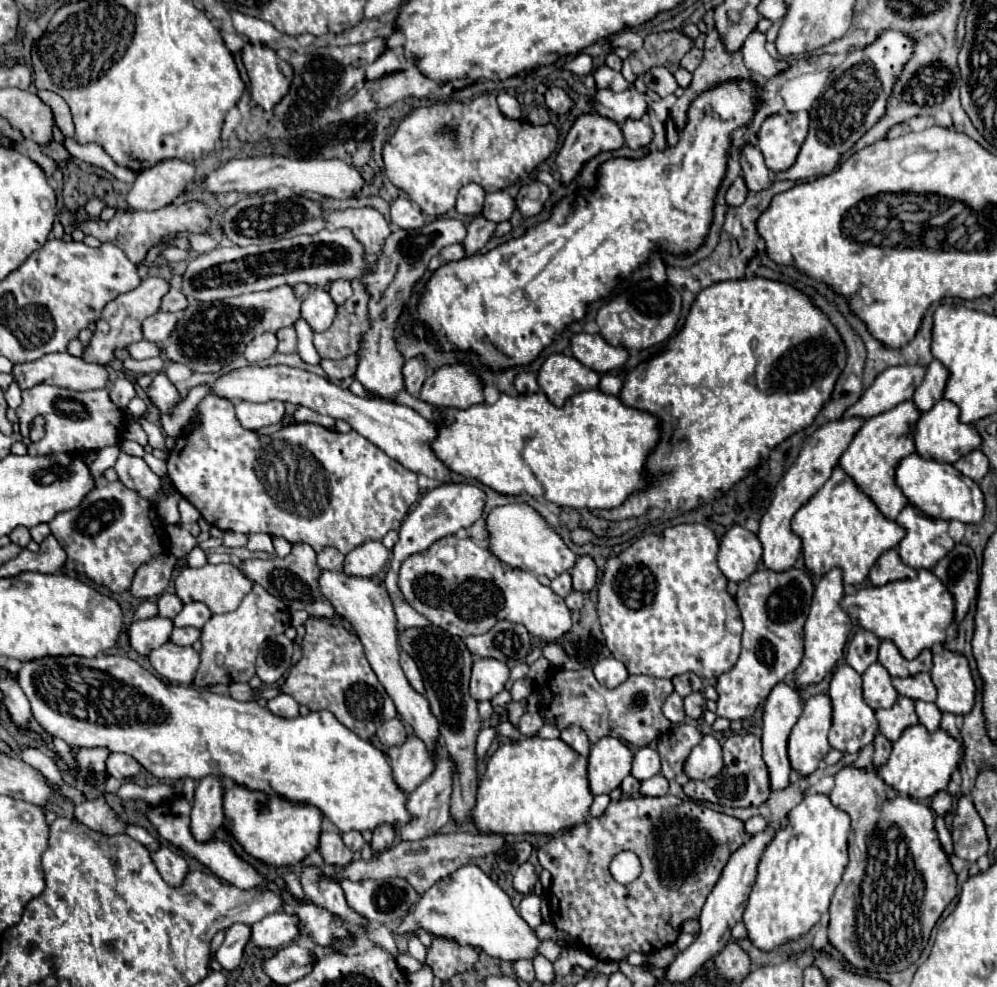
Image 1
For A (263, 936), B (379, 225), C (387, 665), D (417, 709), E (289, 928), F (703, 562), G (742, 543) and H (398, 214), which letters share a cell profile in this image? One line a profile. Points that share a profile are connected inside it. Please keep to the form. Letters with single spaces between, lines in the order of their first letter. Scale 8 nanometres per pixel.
A E
B
C D
F
G
H

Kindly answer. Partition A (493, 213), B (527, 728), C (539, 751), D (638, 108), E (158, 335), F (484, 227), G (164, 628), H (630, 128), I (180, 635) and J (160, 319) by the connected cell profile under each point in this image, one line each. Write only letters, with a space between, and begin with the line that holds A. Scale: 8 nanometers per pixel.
A
B
C
D
E J
F
G
H
I

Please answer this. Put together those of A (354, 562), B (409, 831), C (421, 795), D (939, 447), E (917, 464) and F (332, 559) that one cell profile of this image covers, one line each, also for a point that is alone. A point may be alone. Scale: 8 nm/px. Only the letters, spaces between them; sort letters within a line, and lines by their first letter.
A
B C
D
E
F

